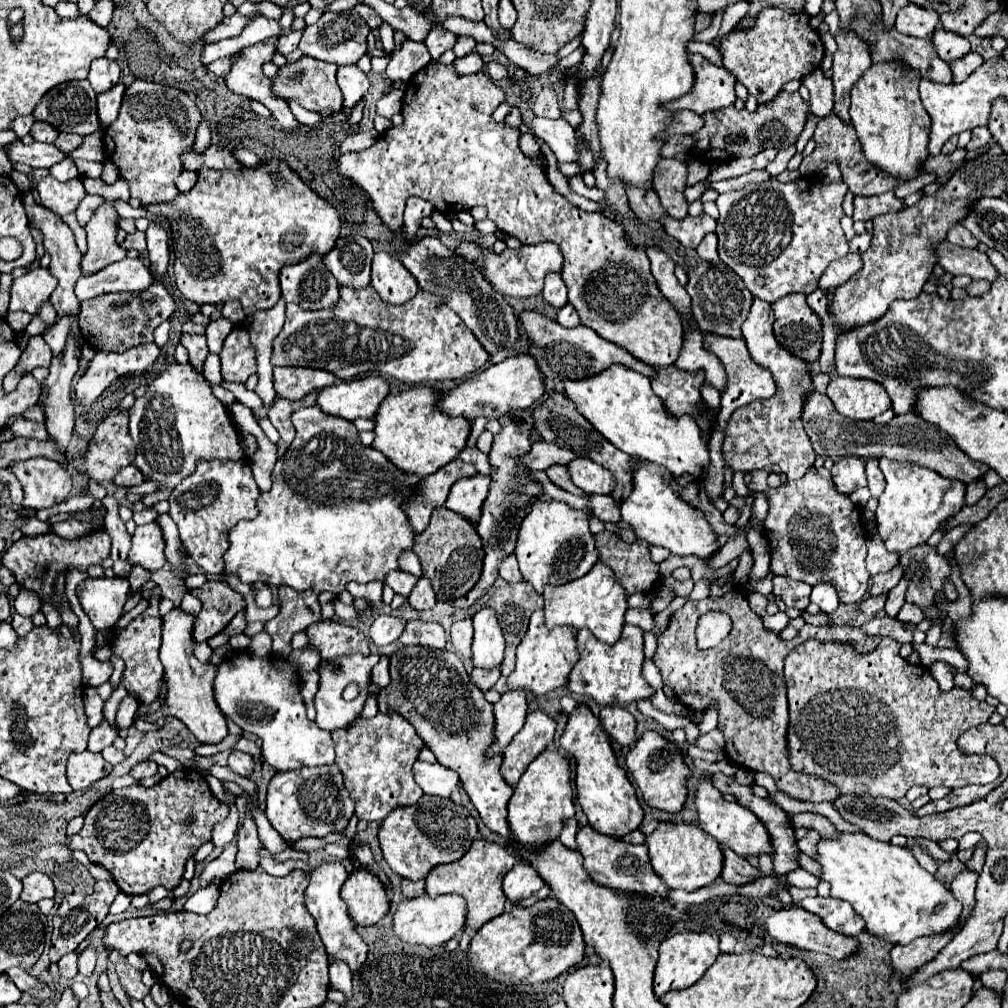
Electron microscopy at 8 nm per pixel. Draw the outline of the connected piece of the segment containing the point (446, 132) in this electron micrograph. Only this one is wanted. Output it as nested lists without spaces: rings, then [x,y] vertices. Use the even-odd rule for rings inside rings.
[[[429,62],[409,80],[405,88],[401,108],[403,124],[385,130],[385,134],[363,152],[345,152],[337,170],[343,178],[361,186],[369,194],[379,218],[393,232],[401,230],[407,198],[417,196],[427,200],[441,214],[471,210],[477,204],[485,206],[489,220],[493,220],[501,232],[515,236],[521,244],[537,244],[545,240],[555,242],[565,258],[561,276],[569,290],[569,304],[577,310],[581,324],[595,330],[605,340],[617,342],[649,366],[671,366],[683,344],[681,314],[657,288],[643,248],[629,242],[623,224],[611,222],[595,212],[585,212],[555,192],[547,180],[545,168],[541,166],[545,164],[545,158],[541,156],[535,160],[525,156],[519,148],[519,130],[491,118],[493,110],[503,102],[505,92],[493,84],[485,72],[459,76],[453,64]]]

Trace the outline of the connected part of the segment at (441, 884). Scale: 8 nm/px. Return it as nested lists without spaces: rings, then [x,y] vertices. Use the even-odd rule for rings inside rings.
[[[479,838],[471,844],[471,848],[465,852],[463,858],[459,858],[453,864],[443,864],[437,866],[435,870],[431,870],[431,874],[427,876],[427,894],[429,896],[441,896],[447,892],[453,894],[461,894],[467,900],[467,928],[481,928],[487,920],[503,914],[505,910],[505,894],[501,888],[501,880],[507,874],[507,870],[511,870],[517,864],[517,856],[515,852],[511,852],[509,848],[489,842],[485,838]]]

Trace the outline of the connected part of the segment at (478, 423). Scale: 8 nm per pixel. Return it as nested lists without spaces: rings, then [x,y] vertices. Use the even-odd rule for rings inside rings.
[[[481,416],[481,418],[477,418],[472,422],[471,434],[469,435],[467,441],[467,447],[475,447],[477,438],[480,436],[482,432],[484,432],[485,424],[487,424],[489,420],[491,420],[491,418],[483,418],[483,416]]]

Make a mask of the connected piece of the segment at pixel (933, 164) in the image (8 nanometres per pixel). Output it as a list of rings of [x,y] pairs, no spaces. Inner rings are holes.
[[[963,148],[955,150],[955,152],[949,154],[949,156],[945,156],[945,154],[929,156],[929,158],[925,158],[925,162],[921,164],[921,170],[923,170],[923,172],[933,172],[933,174],[937,174],[937,178],[941,178],[941,176],[951,174],[951,172],[963,162],[963,158],[965,158],[965,150],[963,150]]]

